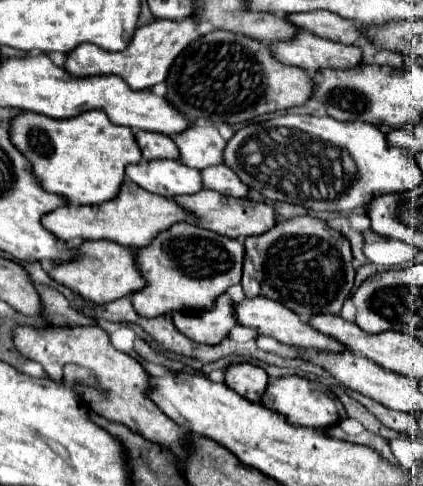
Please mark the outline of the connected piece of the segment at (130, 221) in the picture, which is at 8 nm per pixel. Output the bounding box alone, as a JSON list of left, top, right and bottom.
[42,180,194,248]

